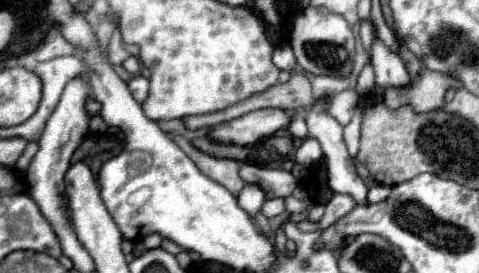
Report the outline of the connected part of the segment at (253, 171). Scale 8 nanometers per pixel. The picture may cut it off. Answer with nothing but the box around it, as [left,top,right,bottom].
[241,165,297,199]

